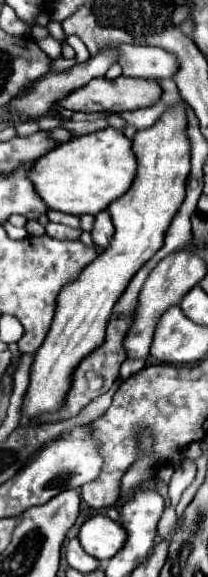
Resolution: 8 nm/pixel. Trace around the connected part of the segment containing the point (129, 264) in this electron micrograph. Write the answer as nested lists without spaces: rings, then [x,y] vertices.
[[[167,113],[167,117],[157,121],[151,129],[137,131],[133,149],[139,169],[131,189],[109,207],[115,225],[111,243],[79,273],[75,281],[71,281],[71,285],[65,285],[57,297],[55,319],[47,339],[37,349],[31,363],[31,381],[23,399],[21,423],[41,417],[43,413],[55,413],[55,409],[59,411],[63,407],[73,383],[73,371],[87,353],[95,351],[105,341],[105,327],[113,313],[113,305],[145,261],[163,247],[165,231],[183,203],[187,169],[191,167],[187,133],[183,133],[183,117],[179,117],[179,113]]]

